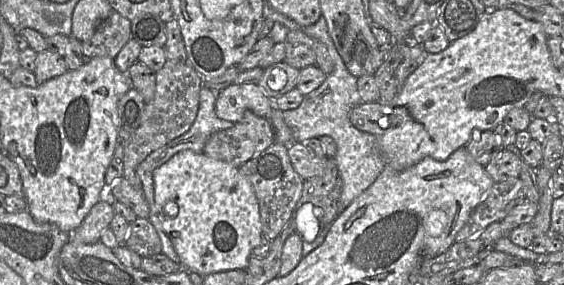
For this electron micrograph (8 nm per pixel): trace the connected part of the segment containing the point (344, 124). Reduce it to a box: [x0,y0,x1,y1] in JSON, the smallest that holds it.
[283,16,385,213]

